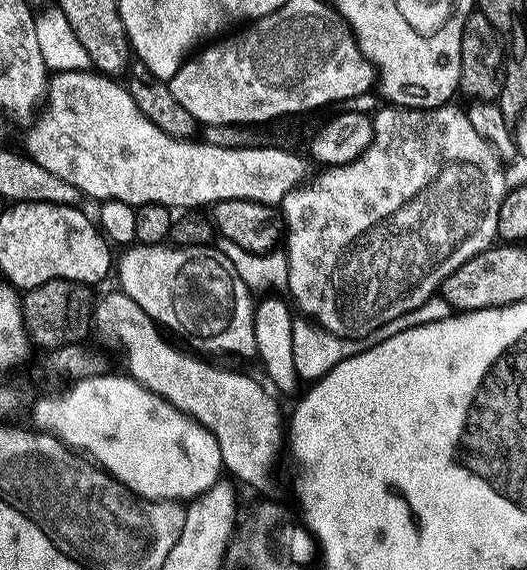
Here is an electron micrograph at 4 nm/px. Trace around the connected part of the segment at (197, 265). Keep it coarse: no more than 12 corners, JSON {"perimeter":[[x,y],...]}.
{"perimeter":[[134,244],[121,293],[203,355],[257,355],[255,295],[213,245]]}

